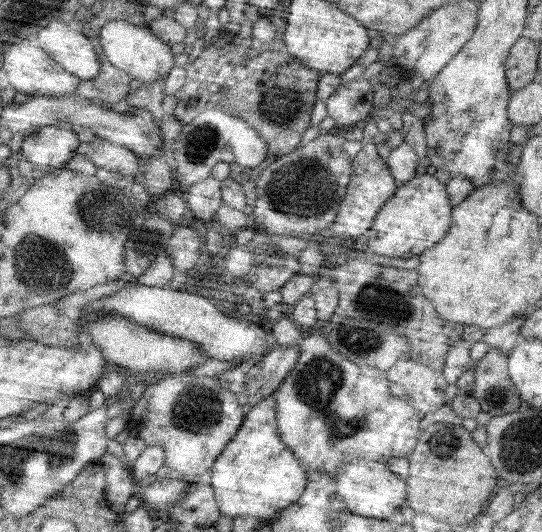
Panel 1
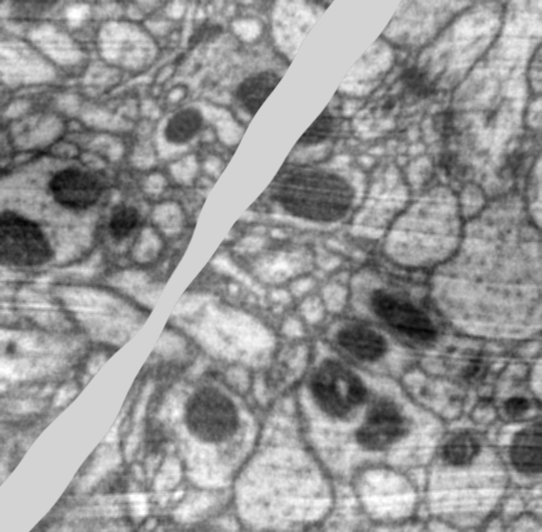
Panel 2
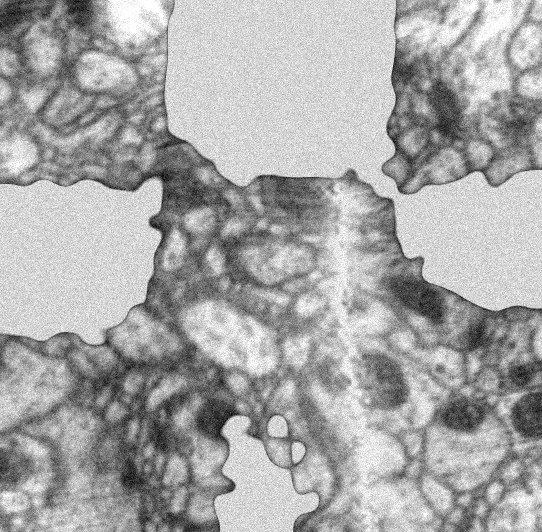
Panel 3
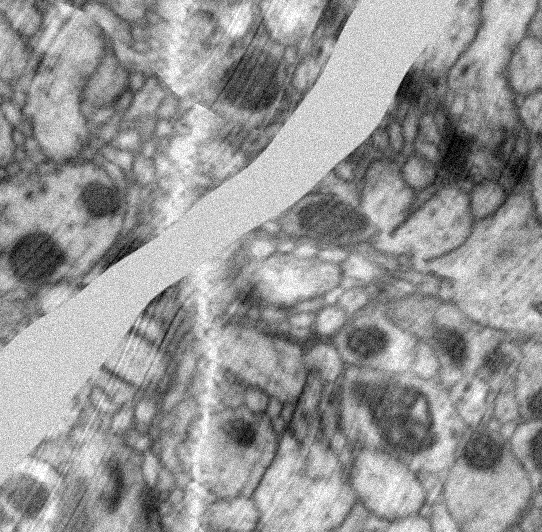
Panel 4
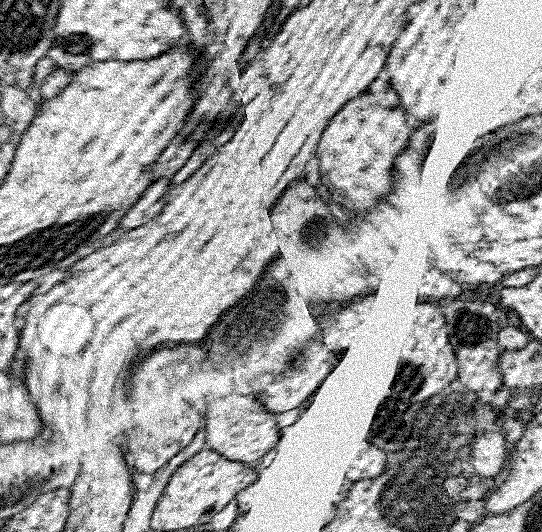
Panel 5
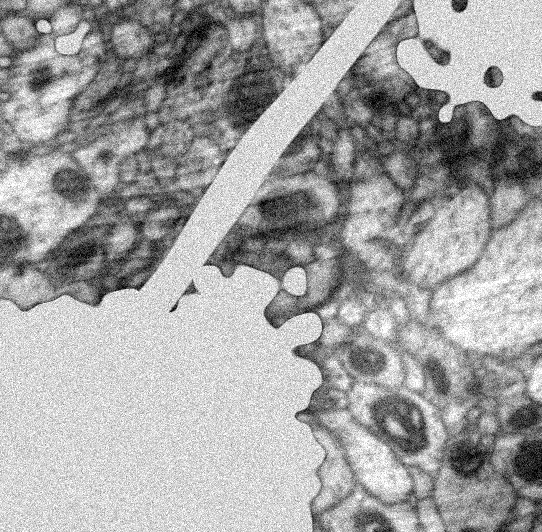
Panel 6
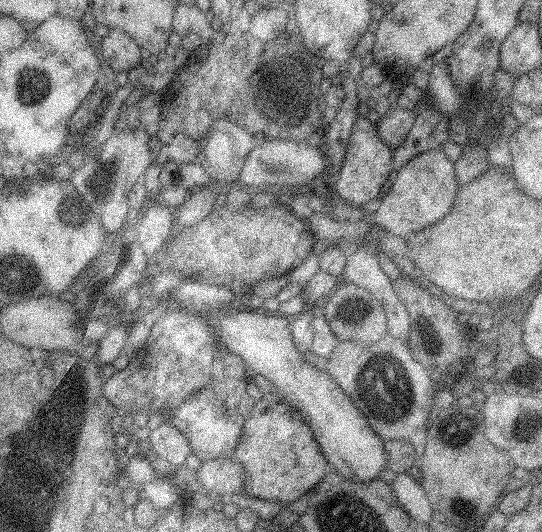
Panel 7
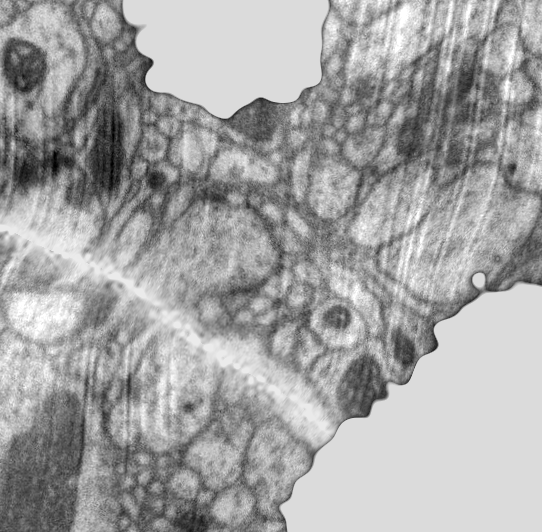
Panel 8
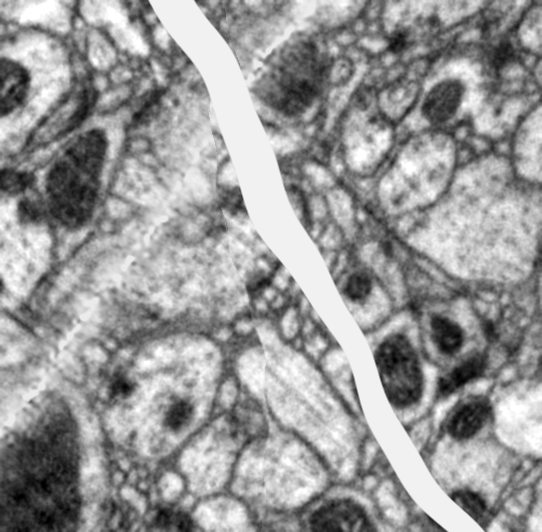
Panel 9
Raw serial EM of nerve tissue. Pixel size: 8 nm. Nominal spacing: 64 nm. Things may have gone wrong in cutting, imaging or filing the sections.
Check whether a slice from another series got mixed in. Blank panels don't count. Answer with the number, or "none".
5

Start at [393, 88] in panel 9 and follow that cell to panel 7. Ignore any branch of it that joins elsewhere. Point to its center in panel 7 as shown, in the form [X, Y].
[395, 127]

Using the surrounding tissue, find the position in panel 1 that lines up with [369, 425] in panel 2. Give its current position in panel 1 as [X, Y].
[349, 414]

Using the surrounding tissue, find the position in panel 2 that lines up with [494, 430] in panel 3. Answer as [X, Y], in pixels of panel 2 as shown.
[492, 465]

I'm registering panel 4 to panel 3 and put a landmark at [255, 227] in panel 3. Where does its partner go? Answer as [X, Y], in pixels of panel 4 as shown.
[278, 254]

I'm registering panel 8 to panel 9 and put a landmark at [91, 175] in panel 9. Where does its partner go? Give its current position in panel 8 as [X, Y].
[119, 144]

